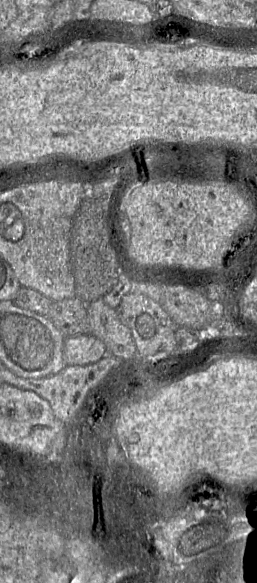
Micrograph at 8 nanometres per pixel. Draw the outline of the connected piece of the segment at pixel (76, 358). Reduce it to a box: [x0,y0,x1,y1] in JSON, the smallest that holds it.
[63,334,107,365]

